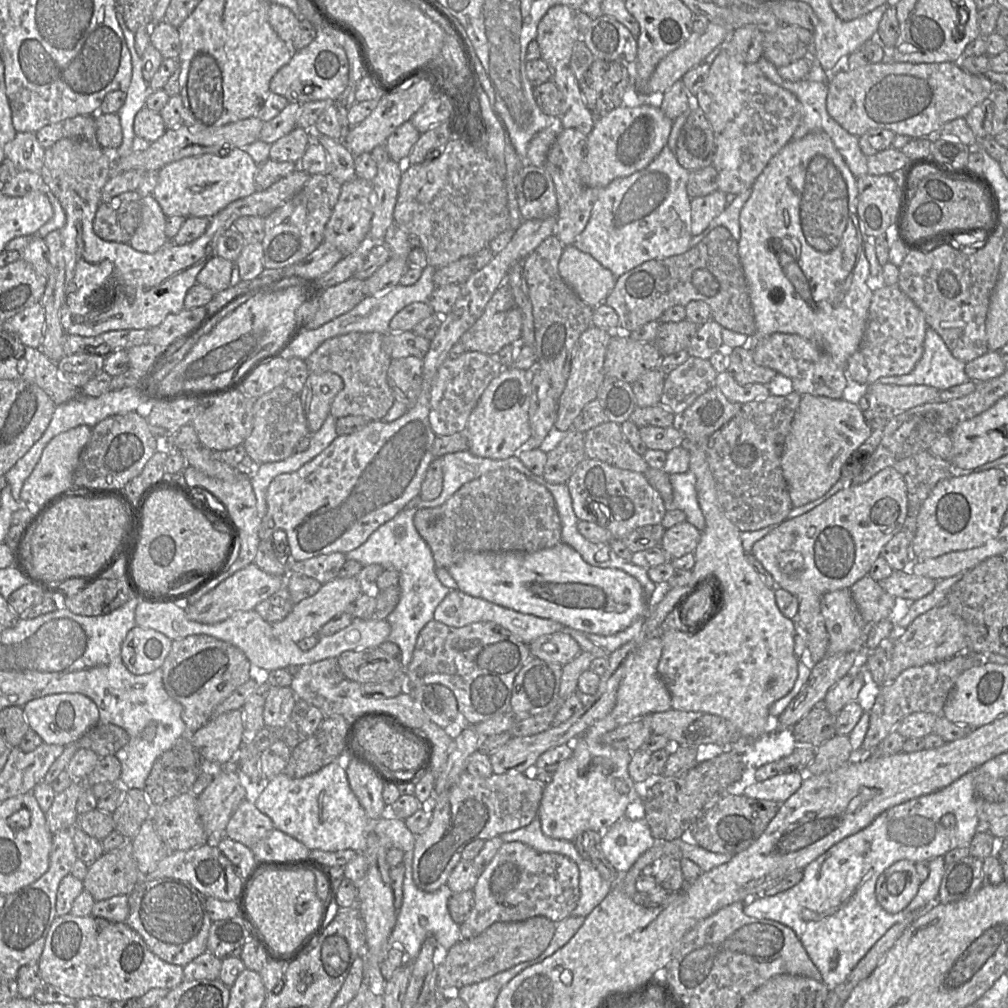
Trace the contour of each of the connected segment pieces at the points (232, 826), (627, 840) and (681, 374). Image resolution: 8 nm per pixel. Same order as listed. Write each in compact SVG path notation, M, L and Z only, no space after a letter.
M245 799L229 819L225 836L250 849L254 844L265 839L273 829L275 827L271 819Z
M635 811L623 816L602 833L600 849L619 873L628 871L654 845L655 838L646 819L636 818Z
M689 356L665 376L660 405L680 416L700 395L715 386L716 375L709 359Z

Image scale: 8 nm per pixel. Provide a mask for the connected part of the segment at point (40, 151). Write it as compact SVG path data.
M20 132L10 143L6 158L19 169L40 172L45 151L38 142L36 133Z

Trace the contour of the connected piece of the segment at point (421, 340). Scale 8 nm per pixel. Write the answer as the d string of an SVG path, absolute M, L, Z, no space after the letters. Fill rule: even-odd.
M412 331L389 332L383 337L383 350L391 359L417 357L423 359L431 340L414 334Z

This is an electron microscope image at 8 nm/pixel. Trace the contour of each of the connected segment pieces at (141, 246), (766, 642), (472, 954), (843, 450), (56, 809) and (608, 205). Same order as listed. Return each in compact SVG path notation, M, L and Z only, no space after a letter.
M152 195L142 197L141 205L139 226L128 243L139 252L152 254L169 240L165 234L166 215Z
M706 441L697 443L688 443L686 446L690 452L690 463L689 470L691 470L696 477L696 490L698 496L699 506L705 518L705 529L701 532L700 541L695 549L695 565L692 568L692 577L687 585L698 586L706 583L704 588L711 588L713 590L713 605L715 598L718 600L717 610L714 612L712 609L710 620L703 627L703 629L697 633L688 634L678 630L667 630L661 634L662 637L662 655L658 664L658 673L663 682L665 683L670 695L671 695L671 705L672 709L686 712L704 712L714 715L721 716L731 723L739 731L740 735L744 739L754 740L760 737L764 732L770 730L773 720L769 714L769 707L777 700L781 699L787 695L793 688L794 683L798 676L798 659L794 654L794 620L786 618L779 611L775 596L774 589L767 587L762 579L759 577L756 570L750 565L746 558L746 553L744 552L740 540L740 531L737 527L726 517L722 507L720 506L717 499L716 484L713 474L709 468L707 458L706 458Z
M544 916L517 922L494 923L480 935L472 939L461 939L448 950L444 962L436 968L436 986L439 990L461 989L535 959L549 946L555 930L555 923Z
M801 396L781 455L781 470L792 507L803 506L823 496L840 479L843 464L872 432L857 404L842 398Z
M73 780L68 788L56 794L51 807L45 813L47 826L52 834L77 826L76 803L84 788L86 785L83 781Z
M665 145L647 167L629 176L616 178L600 190L584 230L576 236L572 245L591 255L616 277L646 261L663 259L662 253L658 253L661 250L670 250L663 251L664 254L675 251L684 253L718 226L727 228L738 241L740 212L751 195L751 188L737 194L733 202L703 232L691 239L691 199L686 190L688 177L689 171L678 163L675 153Z

